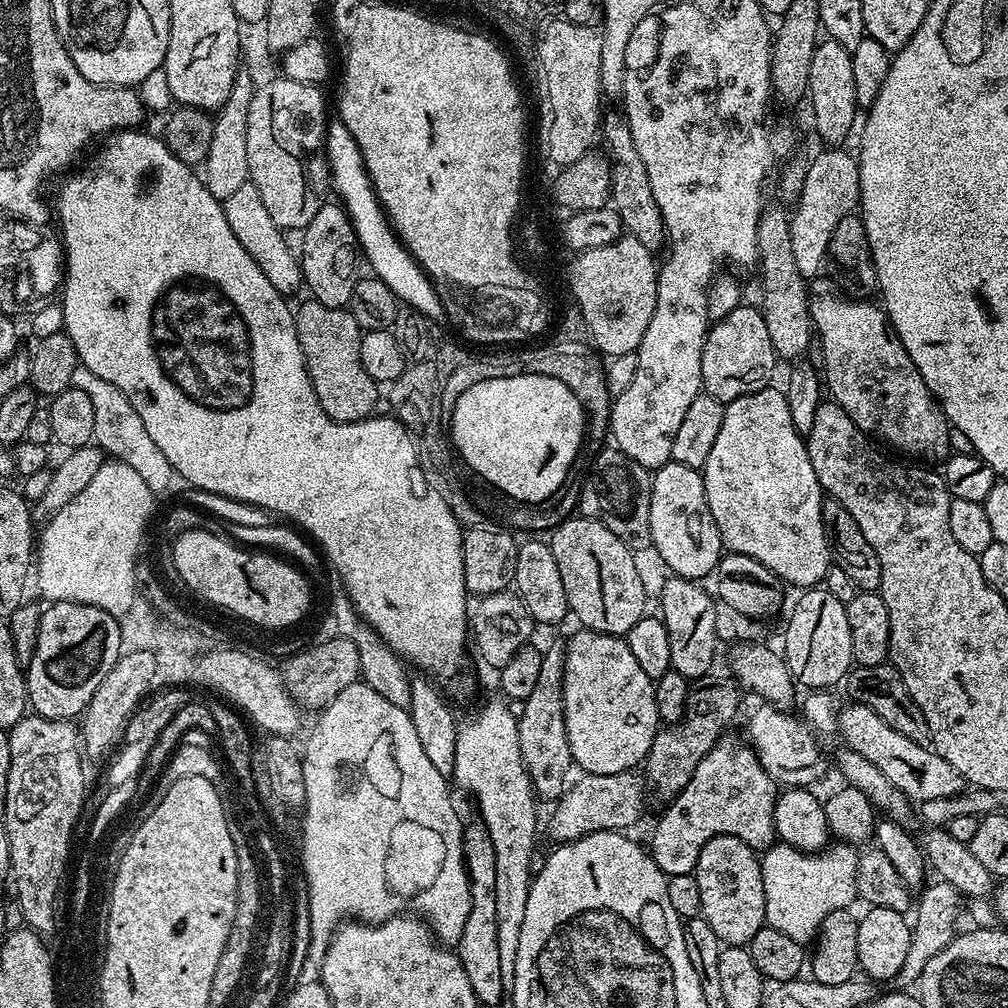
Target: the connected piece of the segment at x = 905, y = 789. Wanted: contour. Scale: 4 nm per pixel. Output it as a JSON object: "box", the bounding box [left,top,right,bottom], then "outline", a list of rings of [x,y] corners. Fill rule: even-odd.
{"box":[838,702,966,802],"outline":[[[852,702],[849,705],[849,708],[841,707],[839,709],[838,736],[844,739],[842,741],[847,747],[865,755],[867,761],[878,766],[882,774],[902,794],[908,796],[910,801],[923,802],[938,798],[950,798],[951,796],[959,796],[965,791],[966,781],[960,777],[958,770],[954,770],[954,766],[950,766],[950,762],[946,762],[946,758],[942,758],[932,748],[923,748],[918,746],[918,742],[910,742],[910,738],[906,738],[906,734],[898,734],[898,730],[894,730],[894,726],[886,726],[886,722],[882,722],[882,718],[878,718],[878,714],[874,714],[874,710],[870,710],[864,704]]]}

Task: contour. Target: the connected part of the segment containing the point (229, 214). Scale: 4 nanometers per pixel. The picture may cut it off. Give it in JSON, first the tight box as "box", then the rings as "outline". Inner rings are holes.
{"box":[222,182,302,294],"outline":[[[251,182],[238,186],[238,191],[230,194],[230,198],[226,198],[222,203],[226,222],[230,222],[230,230],[234,230],[234,238],[242,242],[242,250],[246,250],[246,254],[250,254],[254,262],[258,262],[262,274],[270,278],[270,286],[285,294],[302,288],[302,273],[297,253],[293,245],[292,248],[288,245],[288,240],[284,237],[287,235],[277,226],[274,218],[270,218],[270,210],[266,210],[262,203],[262,194],[258,194],[256,187]]]}

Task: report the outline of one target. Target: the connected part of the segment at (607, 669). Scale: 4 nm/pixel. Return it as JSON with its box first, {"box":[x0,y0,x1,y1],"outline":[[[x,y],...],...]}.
{"box":[564,630,662,774],"outline":[[[576,630],[564,649],[564,708],[566,738],[569,739],[573,765],[584,774],[618,774],[639,769],[648,757],[650,746],[662,721],[656,705],[656,685],[646,678],[630,654],[627,639]]]}

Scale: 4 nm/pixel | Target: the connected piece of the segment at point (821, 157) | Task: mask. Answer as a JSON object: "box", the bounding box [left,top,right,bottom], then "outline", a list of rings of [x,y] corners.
{"box":[790,146,860,278],"outline":[[[836,146],[812,156],[801,197],[790,216],[794,262],[798,262],[798,270],[806,278],[821,275],[820,267],[825,267],[834,226],[850,215],[860,202],[860,166],[857,157],[844,150]]]}

